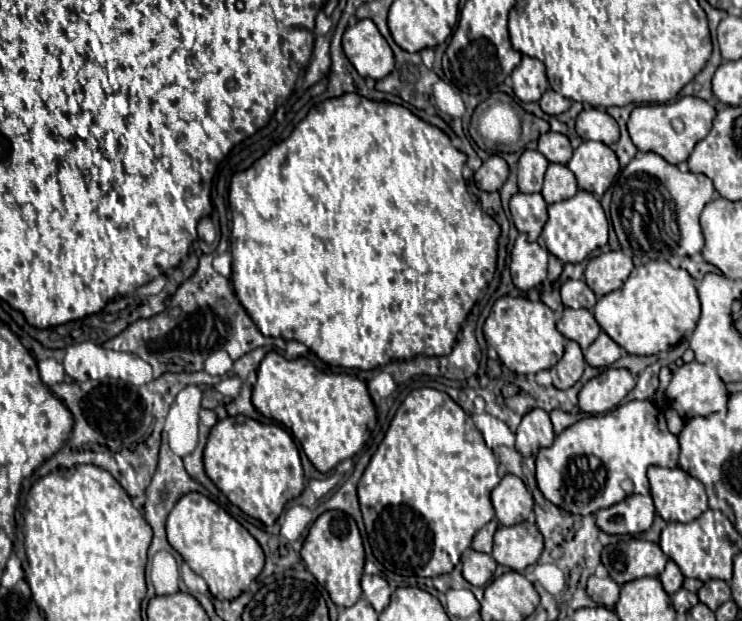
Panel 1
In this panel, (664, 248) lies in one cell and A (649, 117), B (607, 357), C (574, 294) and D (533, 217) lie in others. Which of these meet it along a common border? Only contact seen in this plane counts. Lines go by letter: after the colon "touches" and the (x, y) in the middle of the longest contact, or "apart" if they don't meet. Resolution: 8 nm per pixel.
A: touches (662, 157)
B: apart
C: apart
D: apart

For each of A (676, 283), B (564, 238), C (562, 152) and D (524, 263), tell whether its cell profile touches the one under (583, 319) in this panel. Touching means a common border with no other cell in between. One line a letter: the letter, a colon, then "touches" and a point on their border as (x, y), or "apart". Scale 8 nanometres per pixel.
A: touches (596, 320)
B: apart
C: apart
D: apart

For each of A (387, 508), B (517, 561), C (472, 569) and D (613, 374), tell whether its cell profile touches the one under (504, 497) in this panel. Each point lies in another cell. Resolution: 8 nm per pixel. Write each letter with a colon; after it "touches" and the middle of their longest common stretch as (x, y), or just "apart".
A: touches (492, 491)
B: touches (514, 524)
C: apart
D: apart

